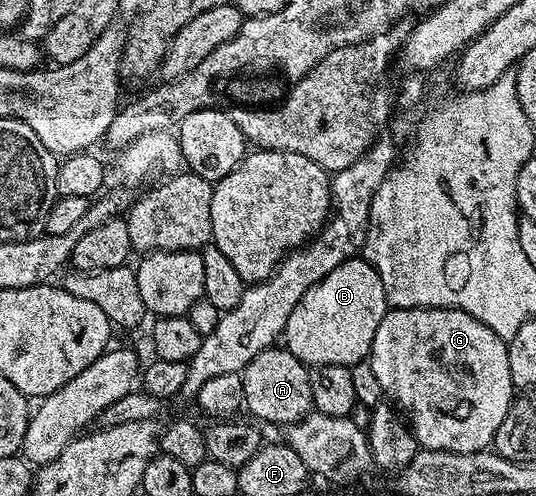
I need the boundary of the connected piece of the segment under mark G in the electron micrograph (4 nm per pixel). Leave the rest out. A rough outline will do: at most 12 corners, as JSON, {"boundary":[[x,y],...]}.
{"boundary":[[455,307],[387,310],[368,361],[419,448],[487,450],[507,340]]}

